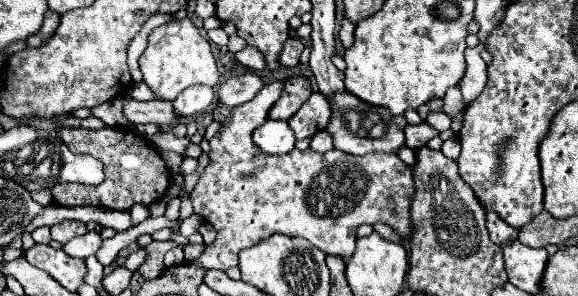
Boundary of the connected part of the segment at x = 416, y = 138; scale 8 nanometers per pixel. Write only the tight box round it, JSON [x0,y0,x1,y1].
[405,121,439,149]

